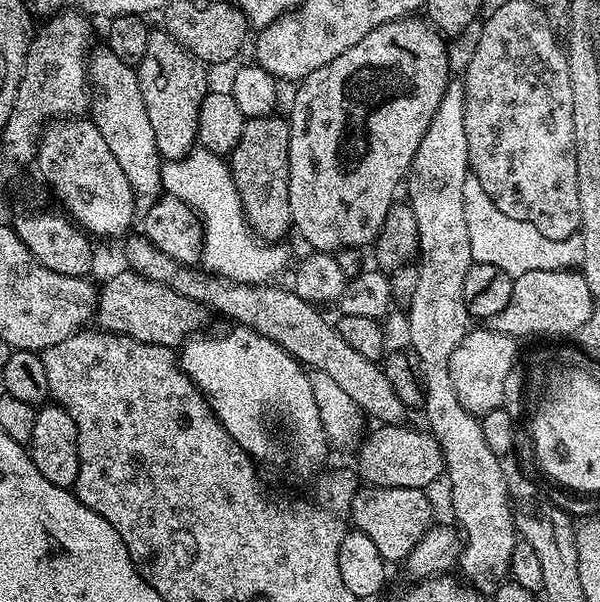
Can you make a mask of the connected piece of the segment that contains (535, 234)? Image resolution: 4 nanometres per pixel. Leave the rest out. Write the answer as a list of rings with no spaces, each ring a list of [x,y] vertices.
[[[472,175],[466,177],[463,183],[463,215],[467,215],[467,235],[471,235],[474,262],[491,263],[491,267],[507,271],[512,278],[527,271],[577,269],[583,263],[583,239],[580,235],[567,239],[547,239],[547,235],[531,227],[531,223],[503,215],[503,211],[491,203],[487,191],[483,191],[483,183]]]

